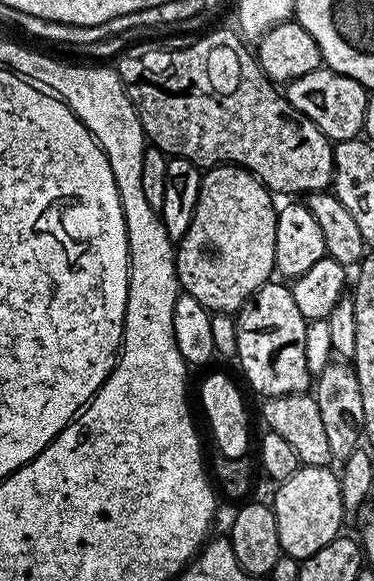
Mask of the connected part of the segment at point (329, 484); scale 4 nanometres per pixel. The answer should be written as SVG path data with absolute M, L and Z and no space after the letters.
M305 465L284 481L279 482L276 498L270 501L278 523L278 543L283 556L305 561L314 551L322 551L326 543L341 536L340 524L346 520L340 478L328 467Z

